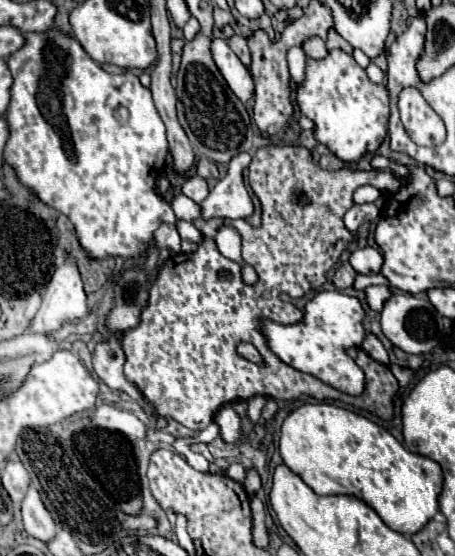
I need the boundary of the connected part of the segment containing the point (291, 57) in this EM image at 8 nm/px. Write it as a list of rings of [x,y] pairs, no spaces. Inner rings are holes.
[[[294,45],[290,47],[288,55],[286,55],[286,61],[288,61],[288,69],[290,69],[290,75],[292,75],[292,81],[296,85],[300,85],[304,81],[304,51],[300,45]]]

